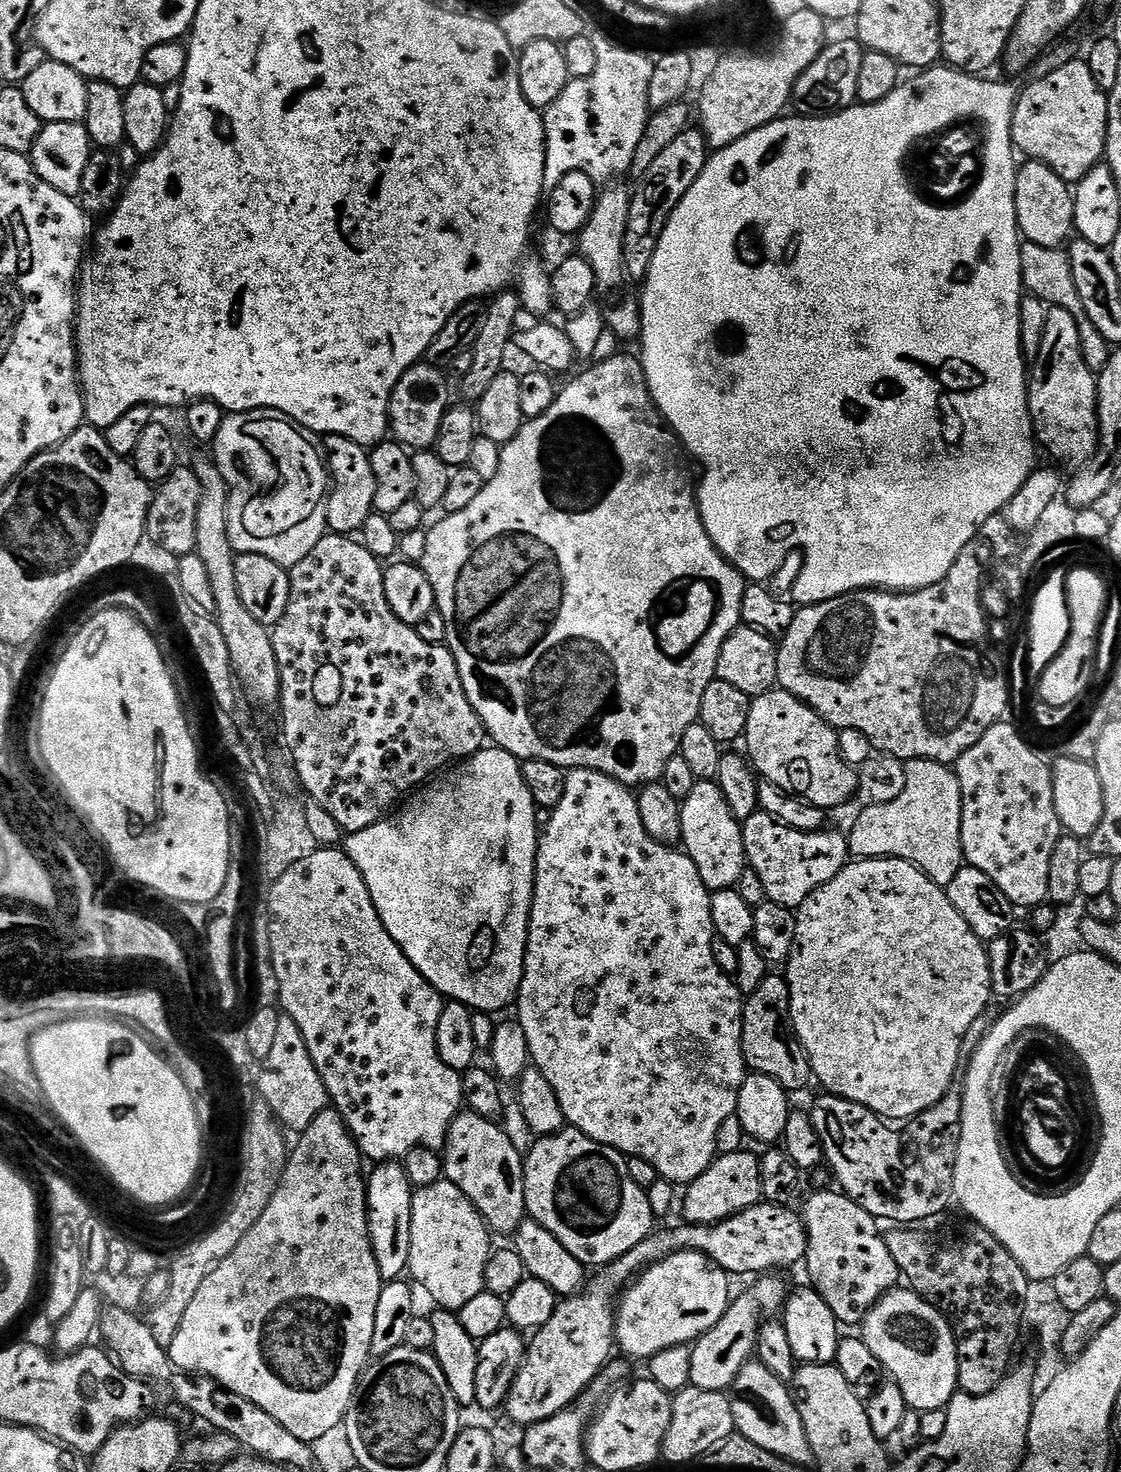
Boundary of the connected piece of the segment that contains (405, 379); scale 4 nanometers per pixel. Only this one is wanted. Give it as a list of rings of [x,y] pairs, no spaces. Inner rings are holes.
[[[427,362],[418,363],[402,374],[388,403],[388,427],[395,443],[409,450],[428,450],[435,445],[442,418],[450,407],[447,379],[449,377],[441,369]]]

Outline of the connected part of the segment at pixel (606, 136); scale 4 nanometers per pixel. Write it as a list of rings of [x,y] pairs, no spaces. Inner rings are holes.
[[[596,34],[592,41],[598,57],[594,74],[590,78],[569,79],[566,90],[542,112],[546,134],[544,183],[548,186],[562,182],[571,172],[586,174],[598,186],[615,181],[631,169],[634,150],[638,150],[638,142],[642,142],[642,134],[648,128],[647,90],[655,68],[653,57],[623,48],[608,36]]]

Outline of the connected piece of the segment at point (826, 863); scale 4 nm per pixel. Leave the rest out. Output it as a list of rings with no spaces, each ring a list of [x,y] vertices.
[[[757,812],[743,821],[744,855],[747,867],[762,878],[765,897],[773,904],[781,904],[793,910],[814,890],[818,890],[830,878],[834,878],[849,863],[848,838],[842,831],[803,832],[779,824],[770,814]]]

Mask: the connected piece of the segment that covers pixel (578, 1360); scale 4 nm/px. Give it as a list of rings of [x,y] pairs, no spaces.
[[[763,1202],[754,1205],[750,1210],[742,1210],[742,1214],[734,1214],[734,1218],[726,1218],[722,1222],[717,1224],[690,1224],[687,1222],[680,1222],[677,1228],[664,1228],[661,1230],[653,1231],[651,1236],[647,1236],[642,1242],[638,1242],[638,1246],[634,1246],[634,1250],[630,1250],[626,1254],[622,1254],[618,1257],[612,1264],[605,1264],[599,1269],[600,1272],[596,1277],[589,1279],[585,1283],[584,1287],[576,1293],[575,1296],[565,1296],[559,1301],[554,1310],[554,1314],[550,1314],[550,1322],[546,1322],[546,1326],[542,1326],[536,1333],[531,1337],[530,1343],[527,1345],[524,1361],[522,1366],[518,1370],[518,1374],[514,1378],[514,1386],[508,1391],[508,1399],[506,1401],[506,1409],[508,1408],[508,1416],[513,1420],[514,1423],[520,1424],[519,1426],[527,1426],[529,1424],[537,1424],[542,1422],[546,1418],[554,1418],[554,1414],[559,1412],[566,1412],[581,1396],[587,1393],[588,1389],[591,1388],[592,1383],[596,1381],[596,1377],[604,1371],[605,1364],[609,1363],[613,1359],[614,1349],[617,1347],[616,1343],[616,1315],[614,1313],[614,1301],[623,1293],[624,1289],[628,1287],[630,1281],[637,1274],[644,1271],[651,1264],[656,1264],[659,1260],[665,1260],[670,1258],[676,1252],[700,1252],[706,1258],[710,1258],[715,1262],[715,1264],[720,1267],[723,1272],[731,1274],[733,1277],[736,1276],[748,1276],[751,1272],[756,1272],[755,1274],[772,1274],[777,1270],[776,1268],[792,1268],[797,1263],[798,1265],[803,1261],[806,1250],[808,1249],[808,1235],[806,1234],[806,1228],[804,1226],[803,1215],[799,1211],[791,1212],[793,1209],[791,1207],[785,1206],[783,1204],[765,1204]]]

